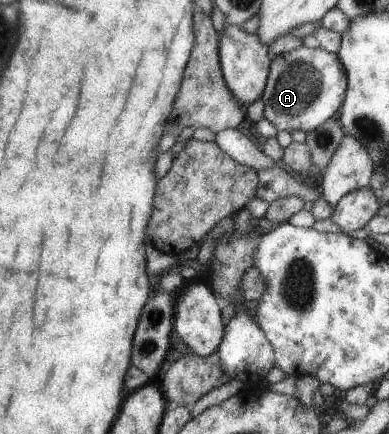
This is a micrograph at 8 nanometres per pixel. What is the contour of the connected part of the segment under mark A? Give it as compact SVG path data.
M300 45L292 52L272 58L268 82L261 94L264 101L263 116L274 124L278 132L316 131L341 110L347 90L345 65L341 63L336 53Z

